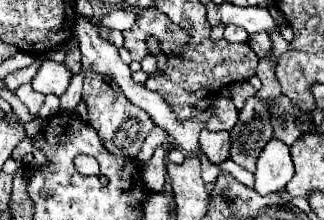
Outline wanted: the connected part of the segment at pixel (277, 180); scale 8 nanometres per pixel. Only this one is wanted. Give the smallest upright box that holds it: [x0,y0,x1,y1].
[255,138,293,196]

